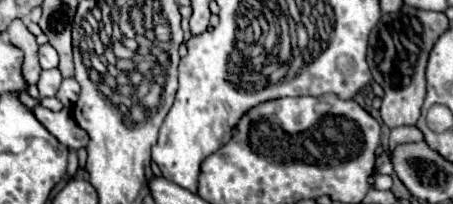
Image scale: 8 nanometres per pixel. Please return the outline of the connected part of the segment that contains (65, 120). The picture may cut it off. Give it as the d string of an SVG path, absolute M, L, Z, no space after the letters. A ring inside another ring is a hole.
M38 105L32 109L38 121L66 147L70 149L80 149L86 147L90 141L90 135L70 117L70 109L62 109L60 113L52 113L50 109Z

